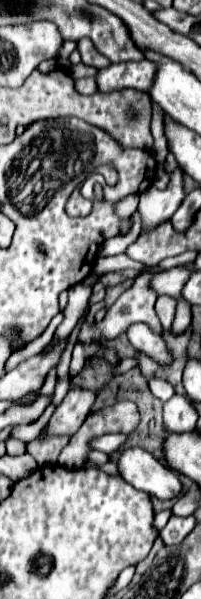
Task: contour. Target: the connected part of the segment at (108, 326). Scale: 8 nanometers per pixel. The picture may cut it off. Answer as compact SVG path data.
M142 272L142 274L134 280L134 284L132 284L128 290L124 290L124 292L120 294L120 298L106 310L104 320L94 322L94 324L84 322L84 324L80 326L80 332L78 332L78 336L76 336L76 344L78 344L78 342L82 344L86 358L94 358L96 352L98 352L98 346L102 346L102 344L108 342L108 340L118 338L120 334L124 334L124 332L126 332L130 326L134 326L134 324L146 324L146 326L150 326L156 334L162 332L160 320L158 320L158 316L156 316L156 312L154 312L154 302L156 302L156 298L158 298L158 294L156 294L154 288L150 286L150 280L152 280L150 272Z

